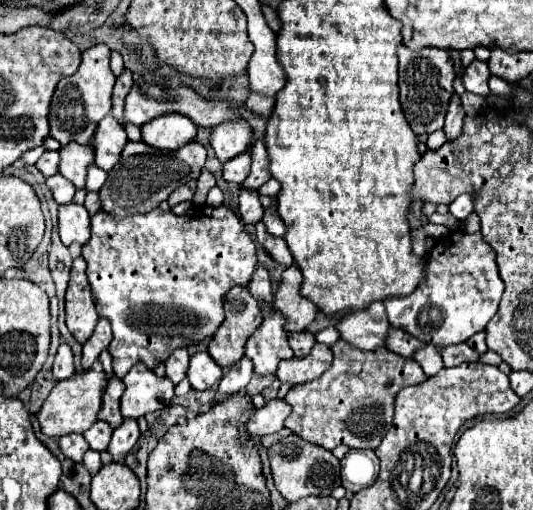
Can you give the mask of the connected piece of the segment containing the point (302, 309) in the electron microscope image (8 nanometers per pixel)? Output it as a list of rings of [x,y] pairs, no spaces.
[[[291,265],[289,269],[285,269],[279,289],[275,291],[273,305],[277,307],[277,311],[281,311],[281,315],[285,313],[285,319],[289,319],[289,323],[285,323],[285,331],[289,333],[305,331],[305,327],[315,319],[317,313],[317,307],[309,299],[301,297],[301,281],[301,271],[297,269],[297,265]]]

